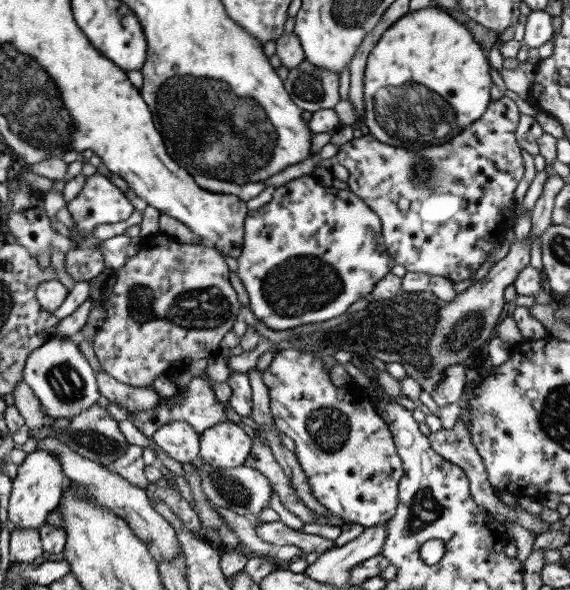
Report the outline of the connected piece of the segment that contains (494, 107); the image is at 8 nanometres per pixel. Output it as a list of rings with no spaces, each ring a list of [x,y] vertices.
[[[501,96],[497,100],[489,100],[485,111],[472,124],[465,126],[458,134],[449,138],[445,143],[424,148],[405,149],[401,146],[387,145],[377,141],[371,134],[362,135],[359,138],[352,138],[338,147],[335,157],[337,163],[347,169],[349,176],[346,184],[353,195],[365,202],[369,209],[379,218],[381,223],[381,236],[388,258],[394,264],[401,265],[407,272],[425,273],[428,277],[439,276],[453,282],[460,282],[470,279],[471,276],[487,261],[491,251],[505,238],[505,234],[512,228],[516,219],[513,200],[513,191],[517,187],[517,182],[523,175],[523,161],[519,154],[519,146],[514,138],[514,131],[519,119],[519,112],[515,103],[506,96]]]

